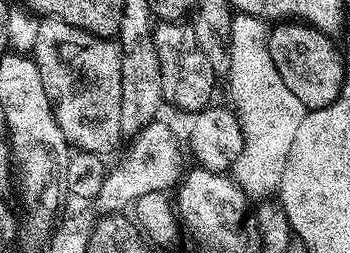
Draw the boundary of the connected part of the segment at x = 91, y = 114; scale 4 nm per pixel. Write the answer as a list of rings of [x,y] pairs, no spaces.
[[[53,18],[39,19],[39,32],[36,34],[36,46],[32,53],[34,65],[40,70],[40,82],[44,82],[44,90],[48,94],[50,104],[54,107],[54,117],[60,126],[60,130],[64,134],[64,138],[69,142],[71,149],[79,152],[97,152],[99,154],[107,154],[118,144],[118,138],[123,135],[120,126],[120,108],[121,108],[121,50],[119,45],[114,42],[90,42],[94,44],[81,44],[80,33],[78,29],[66,24],[62,20],[55,20]]]

